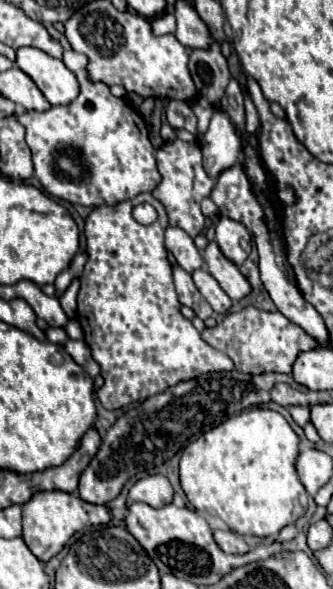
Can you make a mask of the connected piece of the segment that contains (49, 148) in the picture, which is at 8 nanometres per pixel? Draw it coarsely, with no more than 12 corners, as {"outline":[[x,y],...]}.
{"outline":[[62,61],[80,95],[20,111],[52,197],[112,207],[160,183],[138,113]]}

